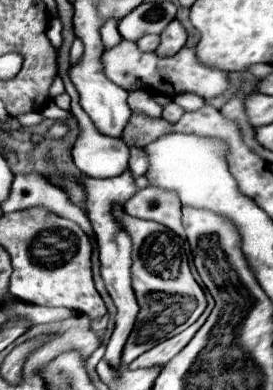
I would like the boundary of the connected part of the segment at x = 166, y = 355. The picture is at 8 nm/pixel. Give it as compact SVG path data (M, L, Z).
M208 311L194 325L190 325L186 331L182 331L180 335L176 335L172 339L166 339L166 341L158 343L154 349L150 349L150 351L142 353L138 359L134 359L128 367L130 369L146 369L146 367L162 367L162 365L166 365L174 355L178 355L188 345L188 341L202 327L206 317L208 317Z

